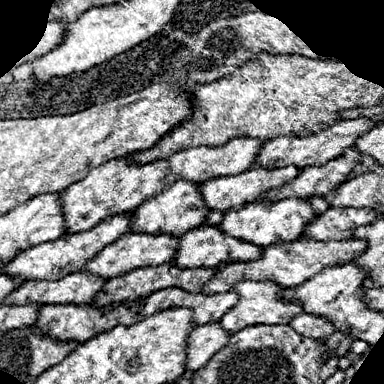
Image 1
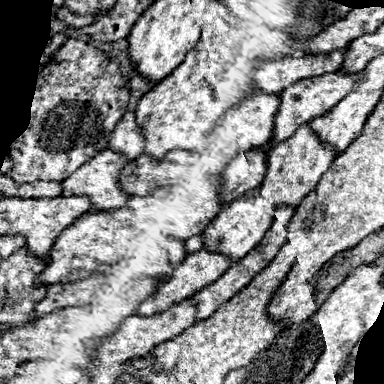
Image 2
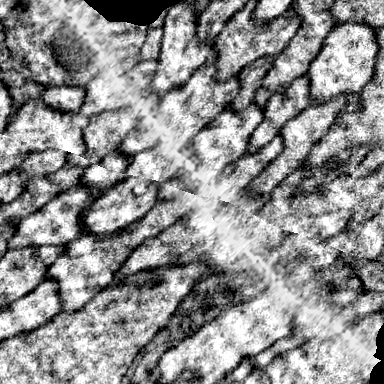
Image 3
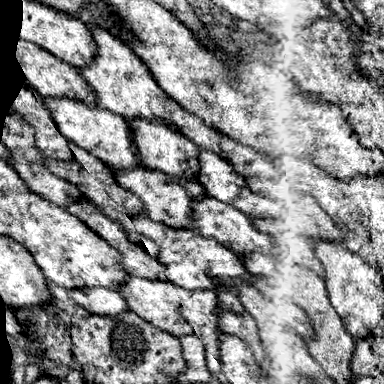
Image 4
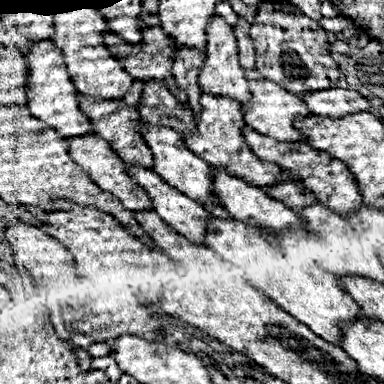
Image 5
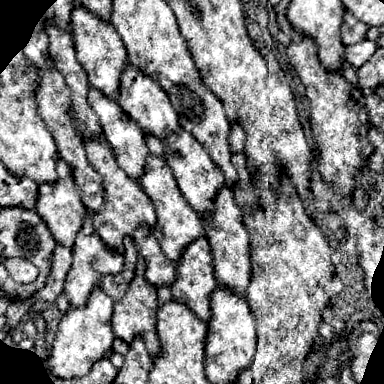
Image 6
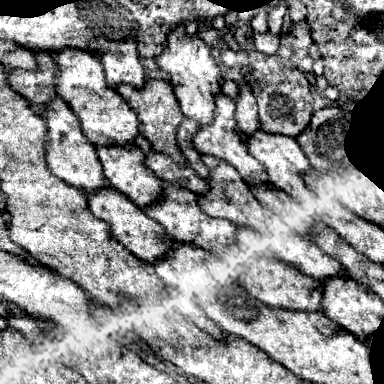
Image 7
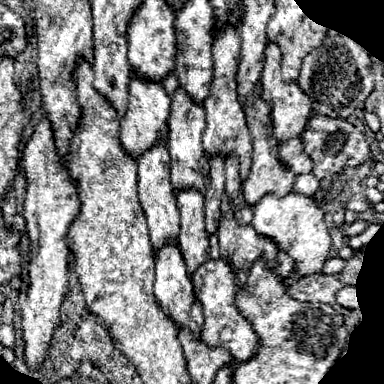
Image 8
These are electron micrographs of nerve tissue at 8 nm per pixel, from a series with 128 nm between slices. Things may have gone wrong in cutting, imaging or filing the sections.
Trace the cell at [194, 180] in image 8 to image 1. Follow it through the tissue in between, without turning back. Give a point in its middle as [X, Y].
[263, 223]

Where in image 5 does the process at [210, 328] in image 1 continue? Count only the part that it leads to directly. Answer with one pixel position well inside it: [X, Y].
[339, 103]

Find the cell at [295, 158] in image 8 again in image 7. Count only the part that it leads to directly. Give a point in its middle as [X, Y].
[247, 115]

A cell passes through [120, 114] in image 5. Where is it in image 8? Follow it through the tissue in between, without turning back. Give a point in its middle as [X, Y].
[193, 243]

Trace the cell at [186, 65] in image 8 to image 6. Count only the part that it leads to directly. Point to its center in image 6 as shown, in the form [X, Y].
[127, 139]

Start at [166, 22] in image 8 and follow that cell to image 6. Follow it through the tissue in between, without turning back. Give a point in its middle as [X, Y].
[144, 101]

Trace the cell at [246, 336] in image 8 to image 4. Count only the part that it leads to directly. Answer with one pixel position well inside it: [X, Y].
[332, 351]

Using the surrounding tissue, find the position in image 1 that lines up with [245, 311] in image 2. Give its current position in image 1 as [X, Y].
[183, 133]

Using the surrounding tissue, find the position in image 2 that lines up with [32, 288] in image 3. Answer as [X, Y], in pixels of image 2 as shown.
[336, 103]

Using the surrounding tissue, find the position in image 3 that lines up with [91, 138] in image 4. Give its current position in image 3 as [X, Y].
[24, 231]

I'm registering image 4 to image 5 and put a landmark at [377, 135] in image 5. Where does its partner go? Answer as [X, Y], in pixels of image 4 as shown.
[33, 251]

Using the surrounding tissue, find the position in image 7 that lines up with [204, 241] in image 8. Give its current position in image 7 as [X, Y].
[152, 165]

